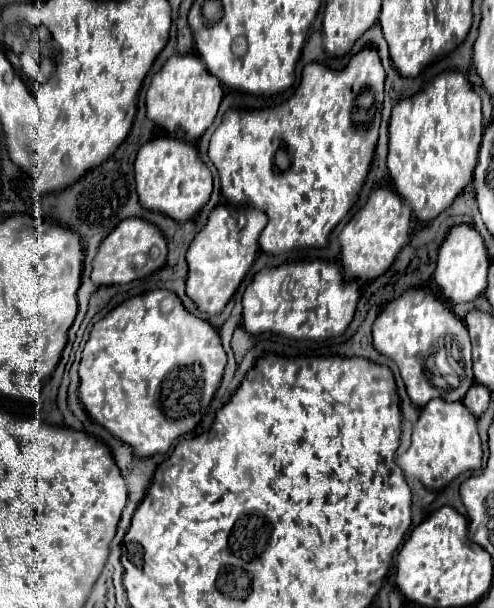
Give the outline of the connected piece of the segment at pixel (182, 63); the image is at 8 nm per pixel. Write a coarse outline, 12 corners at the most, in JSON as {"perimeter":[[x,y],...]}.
{"perimeter":[[174,54],[150,82],[146,116],[196,142],[214,122],[220,80]]}

